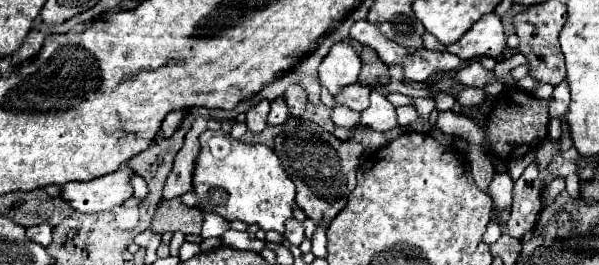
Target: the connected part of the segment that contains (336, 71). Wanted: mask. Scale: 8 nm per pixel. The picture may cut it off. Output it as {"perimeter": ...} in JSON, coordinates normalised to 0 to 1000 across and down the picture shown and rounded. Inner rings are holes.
{"perimeter":[[[568,155],[551,177],[548,208],[534,238],[534,321],[541,321],[554,358],[564,351],[568,328],[588,321],[598,306],[604,230],[598,200],[578,155]]]}

